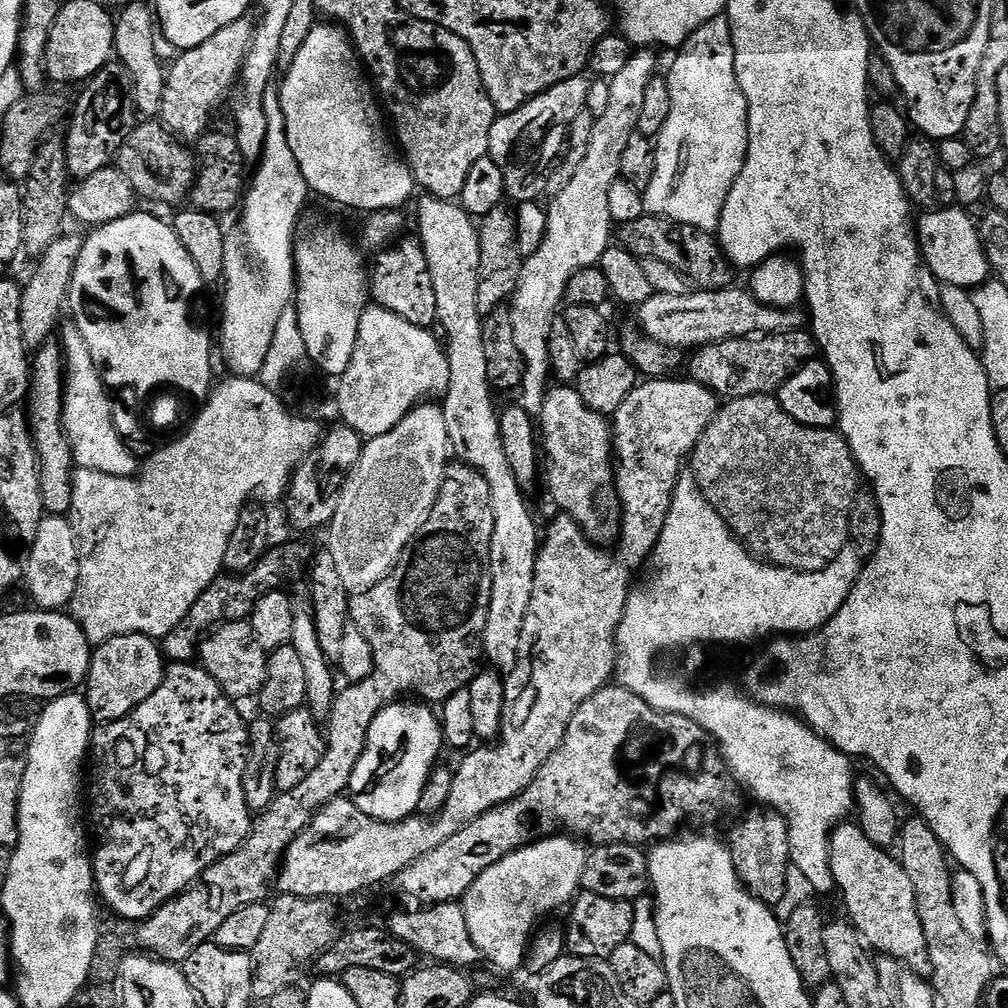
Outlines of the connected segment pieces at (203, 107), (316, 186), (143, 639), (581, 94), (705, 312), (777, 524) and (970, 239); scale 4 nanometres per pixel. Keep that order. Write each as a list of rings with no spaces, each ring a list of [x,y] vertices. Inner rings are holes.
[[[247,16],[224,26],[218,30],[213,37],[202,42],[200,46],[185,49],[181,56],[172,66],[169,67],[165,77],[163,104],[160,107],[159,115],[161,123],[172,134],[182,140],[199,139],[209,129],[210,116],[216,104],[221,100],[226,90],[235,85],[241,66],[244,64],[245,56],[248,53],[250,42],[253,41],[253,34],[256,29],[256,22],[253,17]]]
[[[330,22],[317,23],[316,27],[310,30],[310,38],[302,42],[298,58],[283,75],[284,80],[282,79],[280,84],[280,105],[282,114],[286,114],[290,150],[294,150],[294,158],[298,158],[298,166],[309,189],[315,195],[317,192],[336,204],[345,204],[348,208],[361,208],[364,214],[403,209],[403,204],[412,195],[417,195],[418,185],[412,177],[407,160],[398,151],[389,129],[388,132],[384,129],[386,116],[382,111],[381,101],[373,85],[366,79],[362,61],[356,55],[355,47],[345,29]]]
[[[122,634],[110,638],[92,653],[86,681],[86,699],[93,721],[97,725],[112,724],[126,718],[164,681],[166,657],[161,645],[151,636]]]
[[[581,74],[566,78],[566,82],[558,82],[550,90],[527,100],[518,110],[497,115],[490,130],[488,156],[502,170],[504,195],[509,201],[531,204],[548,192],[553,169],[565,151],[574,122],[589,111],[587,99],[592,80],[586,77]]]
[[[739,286],[723,288],[717,292],[706,292],[703,290],[690,290],[684,296],[661,296],[659,294],[650,298],[650,302],[639,305],[640,321],[638,327],[644,335],[652,340],[657,340],[666,345],[667,348],[677,350],[699,350],[705,344],[717,344],[723,340],[742,340],[745,338],[756,338],[761,334],[773,332],[794,332],[803,329],[806,324],[806,316],[803,311],[789,310],[786,308],[771,308],[756,300],[751,291],[744,292]]]
[[[775,395],[747,396],[737,400],[728,400],[717,411],[712,424],[702,434],[697,442],[695,450],[690,457],[690,472],[695,476],[698,486],[704,492],[704,497],[716,507],[717,514],[728,523],[728,529],[740,539],[741,544],[752,553],[753,556],[770,564],[777,564],[780,568],[789,568],[795,572],[822,572],[843,548],[849,547],[848,531],[850,530],[850,516],[854,510],[856,496],[862,491],[862,473],[856,465],[854,454],[850,450],[848,441],[840,435],[839,431],[831,428],[811,428],[802,426],[802,422],[796,422],[786,414],[786,410],[780,405]]]
[[[924,214],[916,224],[916,235],[920,242],[920,252],[924,255],[924,263],[932,271],[941,285],[949,284],[967,290],[973,290],[990,280],[988,259],[984,253],[984,243],[980,240],[980,229],[977,221],[964,216],[960,224],[947,224],[936,216]]]

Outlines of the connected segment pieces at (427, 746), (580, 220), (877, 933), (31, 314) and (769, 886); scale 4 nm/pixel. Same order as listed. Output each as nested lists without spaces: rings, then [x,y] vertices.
[[[427,703],[389,704],[370,726],[364,753],[348,783],[350,799],[362,814],[370,814],[375,820],[404,820],[413,815],[445,744],[441,721]]]
[[[652,50],[637,51],[625,69],[611,77],[610,102],[605,106],[605,112],[595,117],[586,160],[566,188],[554,196],[553,204],[547,205],[546,238],[535,254],[525,259],[516,295],[510,301],[514,338],[524,359],[524,383],[518,392],[518,402],[534,418],[539,417],[544,395],[550,387],[552,323],[555,320],[557,323],[560,304],[565,303],[566,286],[578,270],[597,267],[602,254],[613,243],[610,190],[614,182],[621,179],[622,158],[630,138],[637,135],[642,106],[646,103],[646,88],[657,79],[655,55],[657,53]]]
[[[852,823],[837,826],[830,838],[830,870],[834,874],[839,895],[844,895],[847,919],[873,953],[893,956],[919,976],[931,977],[932,963],[918,918],[916,891],[910,883],[910,877],[895,855],[870,842],[863,827],[859,823]]]
[[[62,234],[49,246],[37,261],[38,268],[28,284],[21,289],[22,302],[19,304],[22,338],[30,350],[41,347],[45,341],[53,337],[53,332],[60,312],[63,313],[69,286],[72,284],[73,270],[78,254],[81,253],[83,237],[78,234]]]
[[[775,810],[752,812],[732,832],[732,861],[744,887],[763,904],[775,906],[786,894],[786,874],[790,867],[790,834],[783,816]]]

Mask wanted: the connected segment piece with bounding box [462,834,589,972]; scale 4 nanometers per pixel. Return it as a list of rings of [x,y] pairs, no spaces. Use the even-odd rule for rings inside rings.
[[[553,834],[511,852],[502,862],[490,866],[476,878],[474,886],[464,895],[462,907],[466,914],[466,927],[470,929],[470,938],[478,946],[481,957],[489,960],[496,968],[504,972],[516,972],[523,969],[534,933],[551,912],[560,907],[571,905],[574,897],[581,891],[582,869],[586,866],[589,849],[579,839],[568,834]]]

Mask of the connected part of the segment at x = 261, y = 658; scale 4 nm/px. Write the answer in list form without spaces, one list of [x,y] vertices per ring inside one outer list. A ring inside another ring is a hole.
[[[229,620],[215,628],[200,641],[198,663],[218,682],[218,686],[233,702],[259,697],[266,682],[268,653],[254,638],[254,630],[248,620]]]

